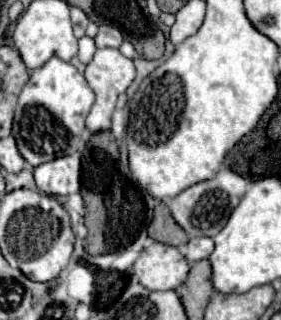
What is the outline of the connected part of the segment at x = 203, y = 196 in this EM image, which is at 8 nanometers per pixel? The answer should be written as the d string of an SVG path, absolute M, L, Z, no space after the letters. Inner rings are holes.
M223 169L217 173L215 179L201 181L185 189L177 197L173 197L169 209L171 209L173 219L183 227L183 231L189 237L213 237L225 227L231 211L239 205L241 197L245 195L245 187L247 187L247 179L233 173L231 169Z

